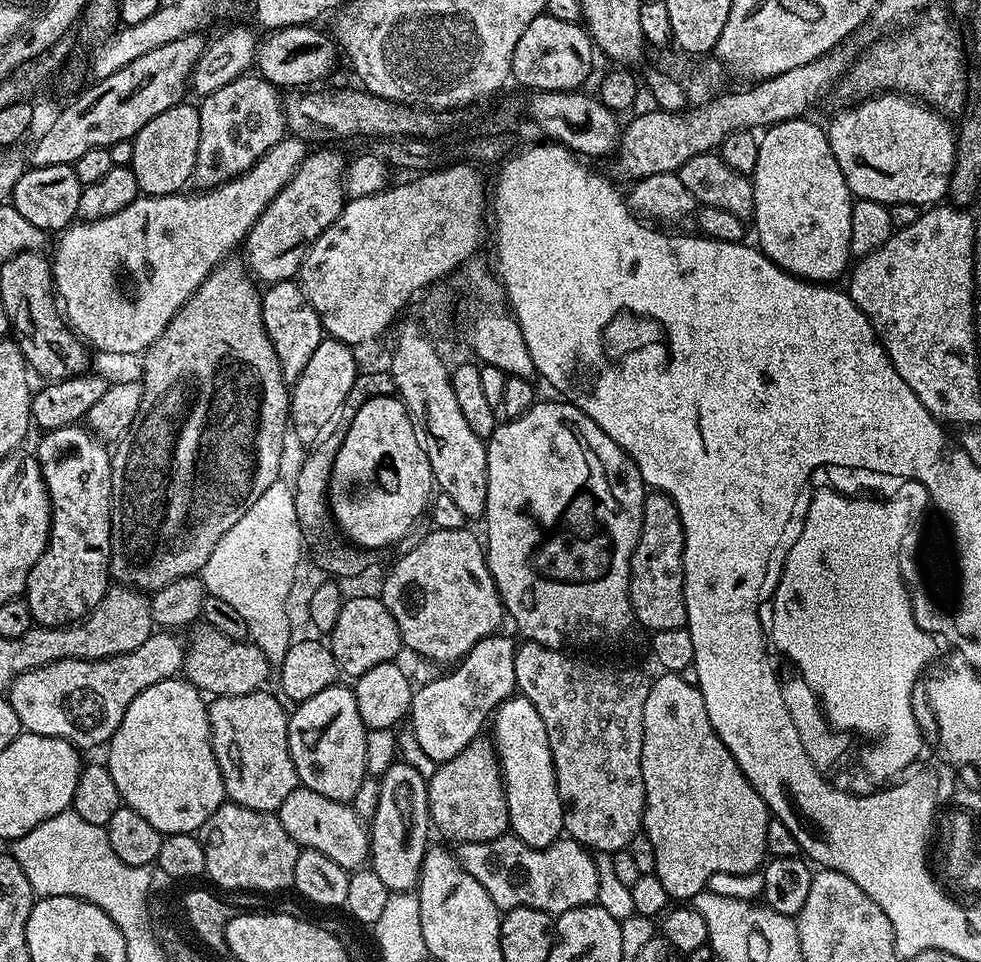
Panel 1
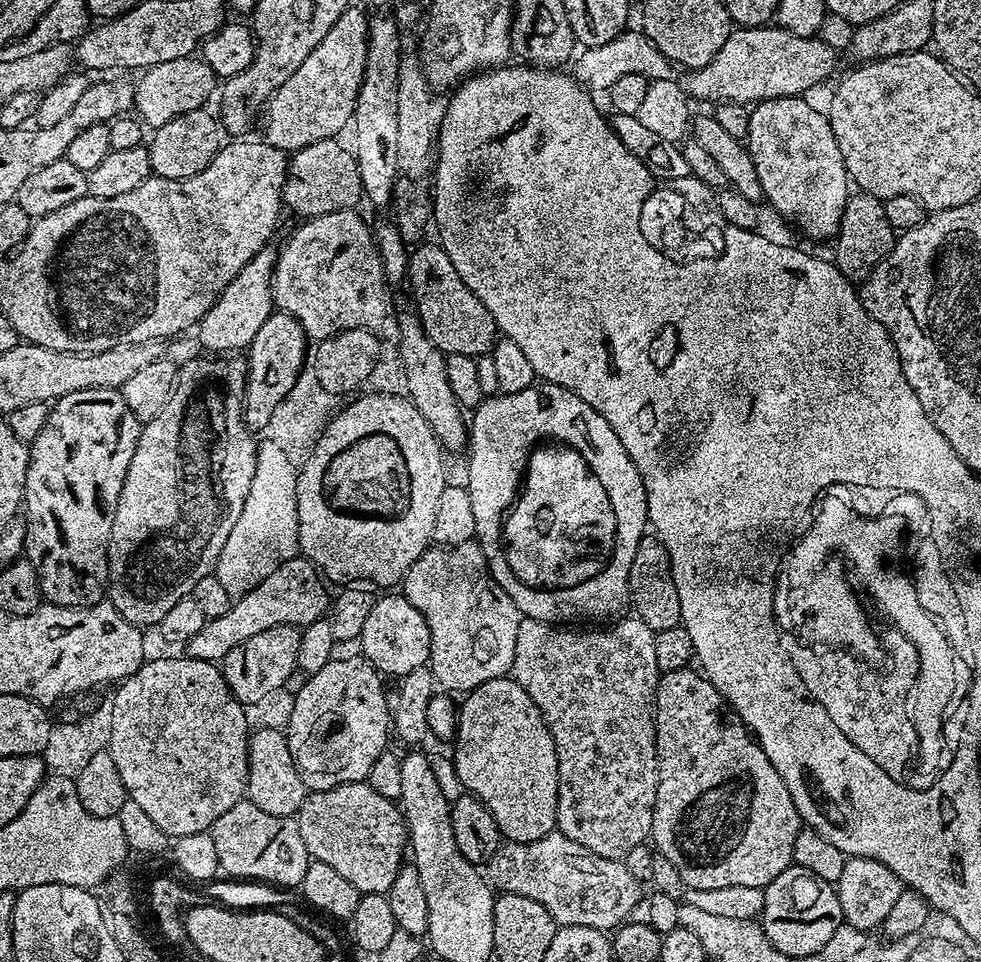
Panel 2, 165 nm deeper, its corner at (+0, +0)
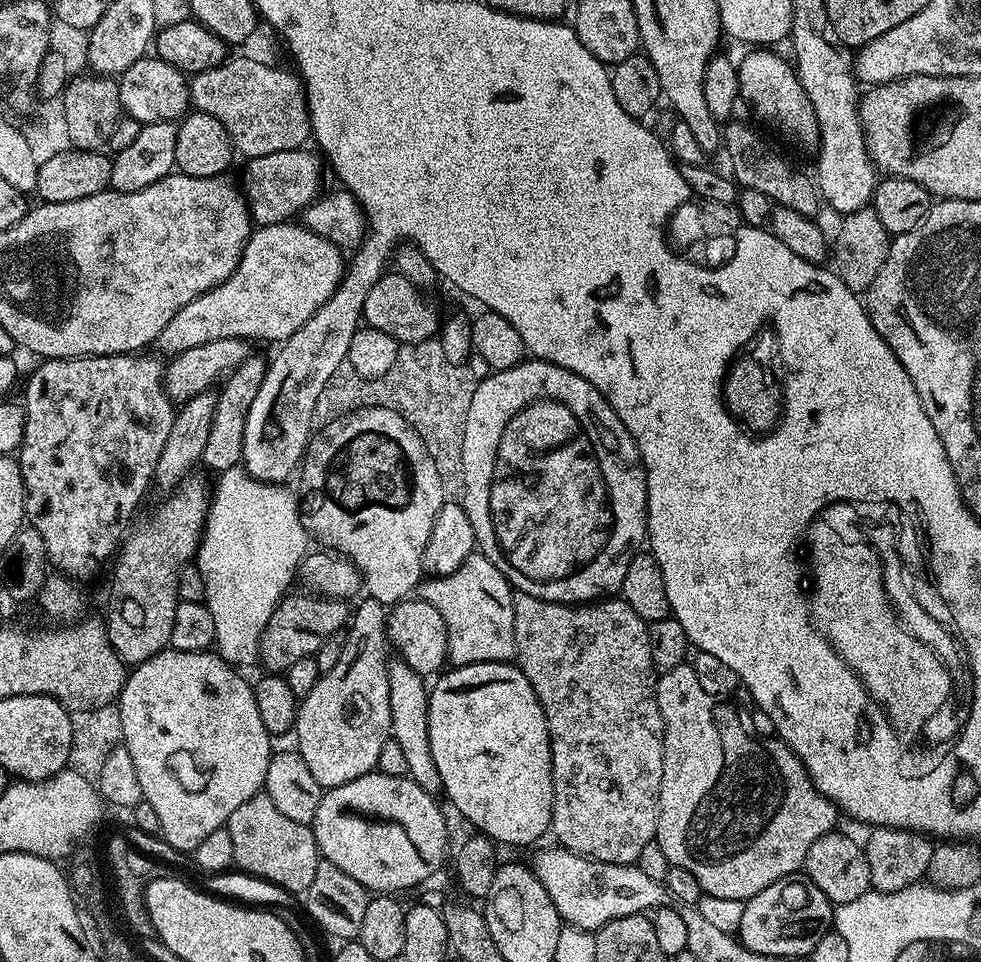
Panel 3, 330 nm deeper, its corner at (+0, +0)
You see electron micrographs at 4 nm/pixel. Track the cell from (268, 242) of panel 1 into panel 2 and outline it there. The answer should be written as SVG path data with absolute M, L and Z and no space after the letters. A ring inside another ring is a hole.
M265 246L260 252L242 266L242 270L220 292L220 297L214 306L200 320L200 344L212 354L234 354L239 350L247 349L251 344L254 334L262 322L274 310L274 297L272 295L272 281L276 275L277 253L271 252L271 247Z

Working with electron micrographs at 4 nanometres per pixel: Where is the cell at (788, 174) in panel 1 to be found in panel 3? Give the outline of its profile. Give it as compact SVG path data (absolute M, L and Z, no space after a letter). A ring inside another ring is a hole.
M752 50L748 57L739 61L736 73L740 87L740 100L752 107L752 112L760 120L769 120L782 135L796 144L819 145L820 131L814 106L802 90L795 67L788 64L776 53L776 50Z

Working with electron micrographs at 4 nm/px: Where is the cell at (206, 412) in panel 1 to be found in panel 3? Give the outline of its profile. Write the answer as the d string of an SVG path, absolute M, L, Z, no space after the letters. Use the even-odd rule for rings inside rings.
M190 474L178 487L173 488L171 492L167 493L167 495L163 497L164 501L153 510L152 517L150 517L145 524L138 525L139 523L137 523L135 527L123 537L122 543L115 553L114 565L116 564L116 569L112 572L112 585L108 588L108 616L106 615L106 627L108 629L108 637L114 646L114 650L118 654L118 658L126 666L135 666L146 662L150 658L154 658L154 654L165 651L172 643L174 610L178 603L178 578L176 575L180 572L184 564L189 563L189 561L195 557L196 550L200 547L200 535L204 532L204 520L208 516L208 505L210 503L210 484L207 484L202 477L196 475L197 474Z

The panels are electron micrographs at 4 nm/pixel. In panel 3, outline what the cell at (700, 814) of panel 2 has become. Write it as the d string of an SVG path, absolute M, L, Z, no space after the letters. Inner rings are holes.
M685 662L674 666L674 670L661 672L656 681L656 701L664 723L664 761L662 762L662 786L660 787L660 813L656 823L654 843L662 846L662 854L666 854L669 865L682 866L682 870L690 870L690 874L698 878L698 886L703 895L745 901L782 878L797 875L804 867L804 859L810 846L814 846L818 838L822 838L837 827L838 809L831 800L827 800L816 789L806 766L797 758L794 750L790 750L788 744L772 734L759 736L755 726L734 705L727 704L724 700L715 700L704 689L699 674L690 665L691 663Z

